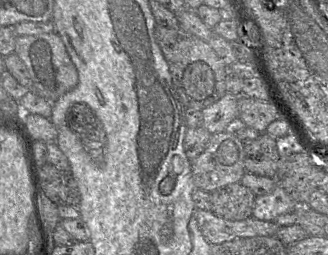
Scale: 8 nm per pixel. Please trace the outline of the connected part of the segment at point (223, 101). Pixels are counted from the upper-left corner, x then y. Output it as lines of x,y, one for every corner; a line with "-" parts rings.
227,93
214,104
202,109
202,126
210,133
225,130
238,117
239,97

